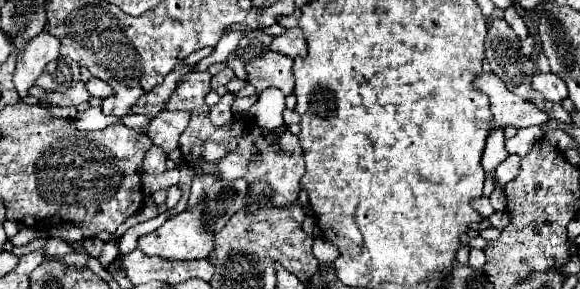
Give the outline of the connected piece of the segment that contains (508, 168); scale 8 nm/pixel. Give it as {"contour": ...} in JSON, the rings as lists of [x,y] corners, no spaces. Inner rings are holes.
{"contour":[[[509,155],[495,170],[497,176],[497,189],[503,190],[507,182],[513,180],[519,173],[521,157]]]}

